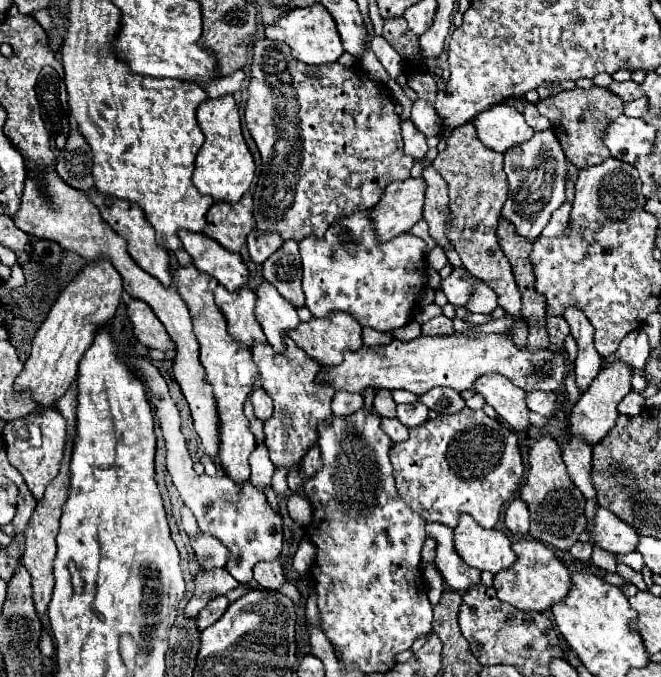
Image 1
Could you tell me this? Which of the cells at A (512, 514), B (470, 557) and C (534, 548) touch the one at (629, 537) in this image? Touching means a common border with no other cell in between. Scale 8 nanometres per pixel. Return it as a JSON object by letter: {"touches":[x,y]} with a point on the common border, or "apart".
{"A":"apart","B":"apart","C":"apart"}

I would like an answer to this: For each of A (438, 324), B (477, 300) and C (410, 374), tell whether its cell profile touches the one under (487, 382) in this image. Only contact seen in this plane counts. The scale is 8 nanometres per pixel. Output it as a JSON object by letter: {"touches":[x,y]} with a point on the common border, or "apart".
{"A":"apart","B":"apart","C":{"touches":[501,375]}}

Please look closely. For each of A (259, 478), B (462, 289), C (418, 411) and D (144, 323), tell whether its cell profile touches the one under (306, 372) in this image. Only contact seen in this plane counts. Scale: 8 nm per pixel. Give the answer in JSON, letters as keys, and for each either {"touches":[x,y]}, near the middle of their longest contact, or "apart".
{"A":{"touches":[268,455]},"B":"apart","C":"apart","D":"apart"}

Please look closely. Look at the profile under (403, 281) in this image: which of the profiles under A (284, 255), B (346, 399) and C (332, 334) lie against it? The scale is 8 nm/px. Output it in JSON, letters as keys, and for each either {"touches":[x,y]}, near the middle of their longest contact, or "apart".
{"A":{"touches":[301,273]},"B":"apart","C":{"touches":[344,312]}}

